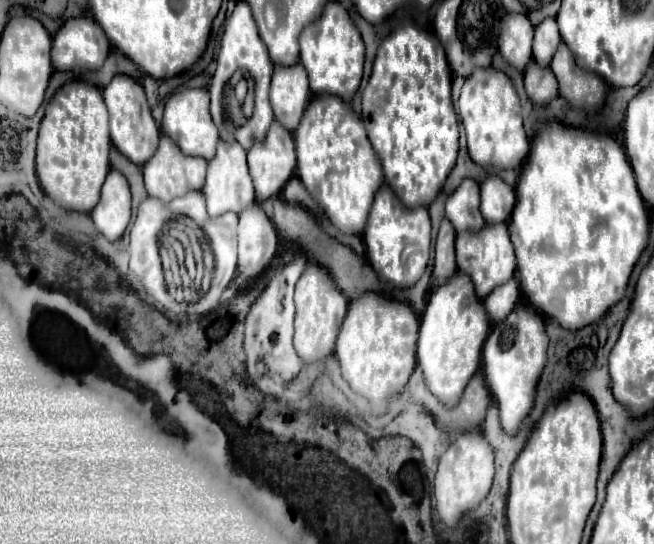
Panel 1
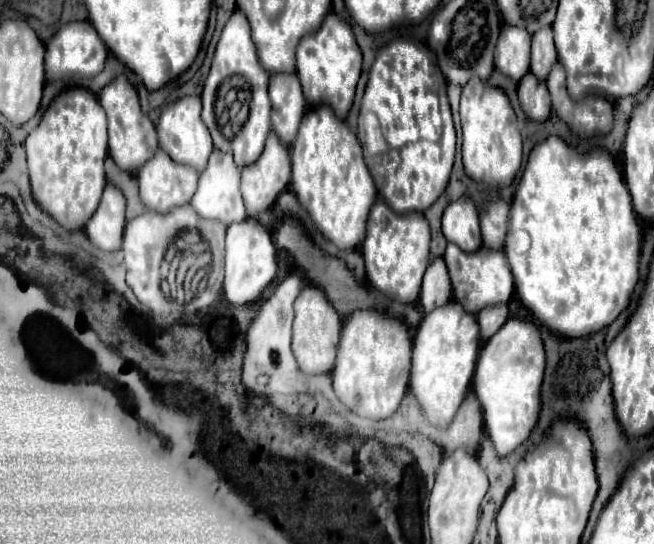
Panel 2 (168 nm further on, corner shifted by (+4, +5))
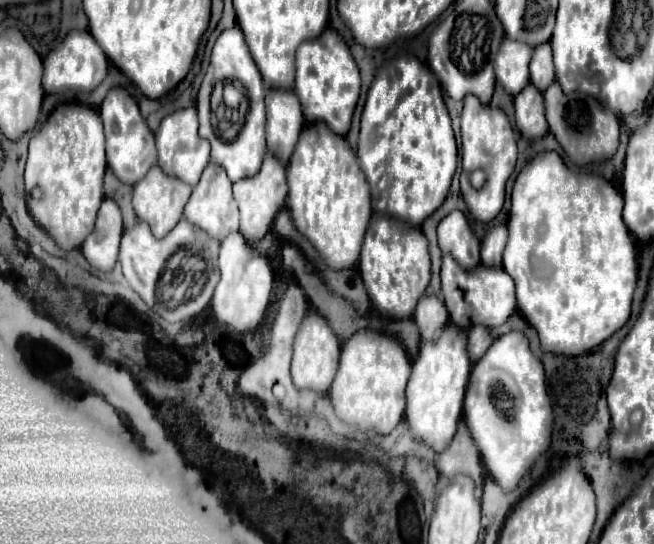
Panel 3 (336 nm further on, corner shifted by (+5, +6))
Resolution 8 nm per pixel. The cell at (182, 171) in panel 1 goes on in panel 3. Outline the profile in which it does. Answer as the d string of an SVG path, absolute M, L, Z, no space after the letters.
M153 166L153 170L149 170L149 174L133 188L133 210L139 220L151 226L155 238L163 238L169 230L175 228L175 224L183 216L183 208L185 202L189 200L189 194L191 194L191 186L185 186L185 182L177 182L177 178L169 178L167 174L161 174L161 168Z

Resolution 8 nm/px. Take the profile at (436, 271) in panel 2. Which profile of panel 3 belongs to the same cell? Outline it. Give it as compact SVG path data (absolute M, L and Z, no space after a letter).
M423 296L421 302L415 308L413 320L419 328L421 340L437 340L441 330L449 324L449 312L445 310L445 304L435 296Z

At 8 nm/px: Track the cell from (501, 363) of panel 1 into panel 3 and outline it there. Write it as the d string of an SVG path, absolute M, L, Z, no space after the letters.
M509 332L497 338L473 366L463 402L463 420L479 448L487 474L503 492L515 490L537 458L549 450L553 408L545 388L543 364L529 350L525 334Z

